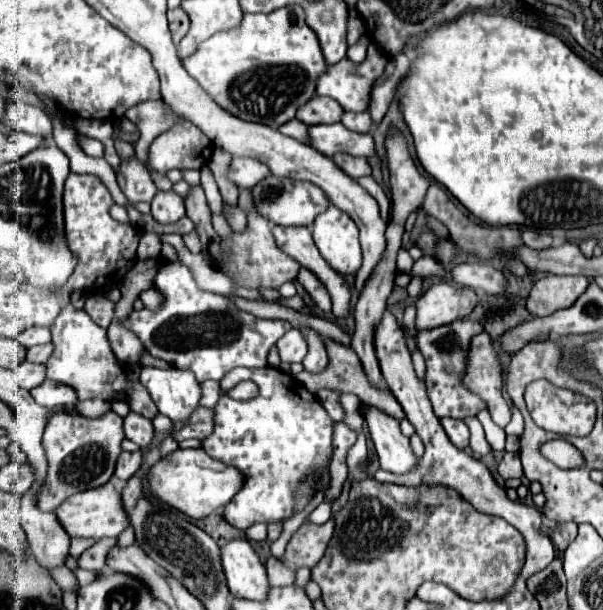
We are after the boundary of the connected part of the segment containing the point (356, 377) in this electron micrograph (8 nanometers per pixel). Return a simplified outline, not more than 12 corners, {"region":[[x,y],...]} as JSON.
{"region":[[330,341],[328,367],[298,373],[308,391],[354,393],[384,413],[406,417],[394,395],[378,395],[350,347]]}

